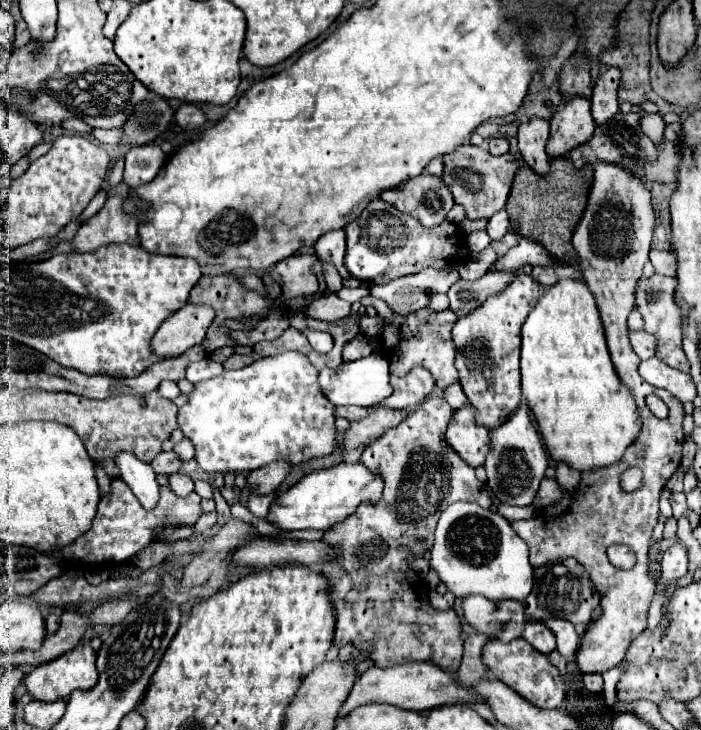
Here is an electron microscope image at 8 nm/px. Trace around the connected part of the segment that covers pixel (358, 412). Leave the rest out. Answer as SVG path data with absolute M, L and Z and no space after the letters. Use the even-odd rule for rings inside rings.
M344 406L344 408L338 408L338 416L350 420L350 422L356 422L356 420L362 420L364 416L368 416L370 410L368 408L358 408L358 406Z

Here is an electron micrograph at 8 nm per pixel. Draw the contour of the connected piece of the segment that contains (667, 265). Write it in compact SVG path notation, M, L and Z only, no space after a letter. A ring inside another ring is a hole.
M652 250L650 252L650 262L658 274L664 276L676 276L676 254L672 250Z

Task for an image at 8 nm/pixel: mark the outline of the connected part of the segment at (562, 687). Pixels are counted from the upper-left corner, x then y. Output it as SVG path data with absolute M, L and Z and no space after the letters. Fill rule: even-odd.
M488 640L488 644L482 650L482 662L492 672L492 676L512 690L516 690L520 696L524 696L528 702L532 702L538 708L560 708L564 702L566 692L566 678L560 676L560 672L550 664L548 656L542 656L536 652L528 642L514 640L514 642L500 642L500 640Z

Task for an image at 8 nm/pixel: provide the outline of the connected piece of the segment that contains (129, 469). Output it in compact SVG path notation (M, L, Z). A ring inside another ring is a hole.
M120 452L116 456L116 464L122 472L122 480L130 486L130 490L140 500L140 504L146 510L156 508L156 504L160 500L160 486L156 482L156 474L150 470L150 466L140 462L130 452Z

